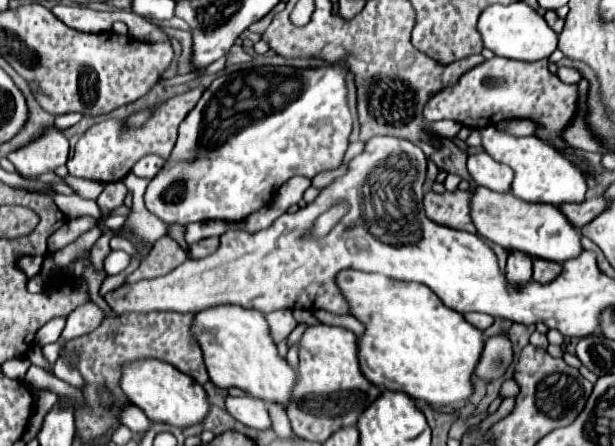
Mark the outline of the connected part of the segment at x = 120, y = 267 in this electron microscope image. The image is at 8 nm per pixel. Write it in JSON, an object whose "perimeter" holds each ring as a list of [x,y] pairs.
{"perimeter":[[[110,251],[106,255],[106,259],[104,259],[104,271],[108,275],[118,275],[118,273],[122,273],[128,267],[128,261],[130,261],[128,253],[124,253],[124,251]]]}

